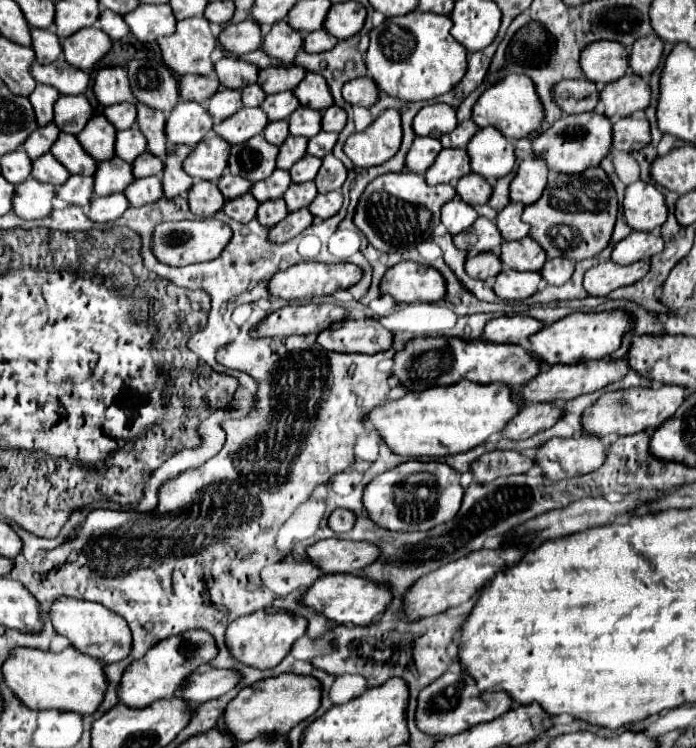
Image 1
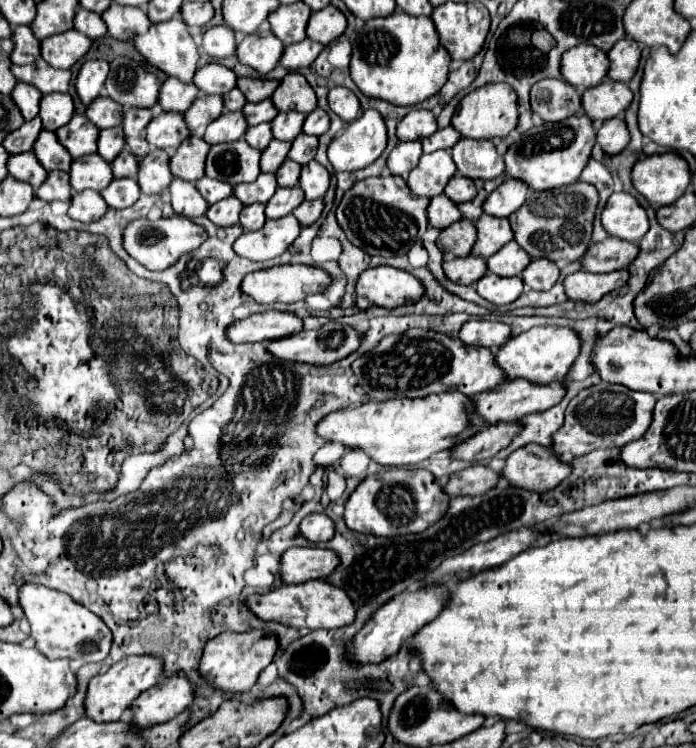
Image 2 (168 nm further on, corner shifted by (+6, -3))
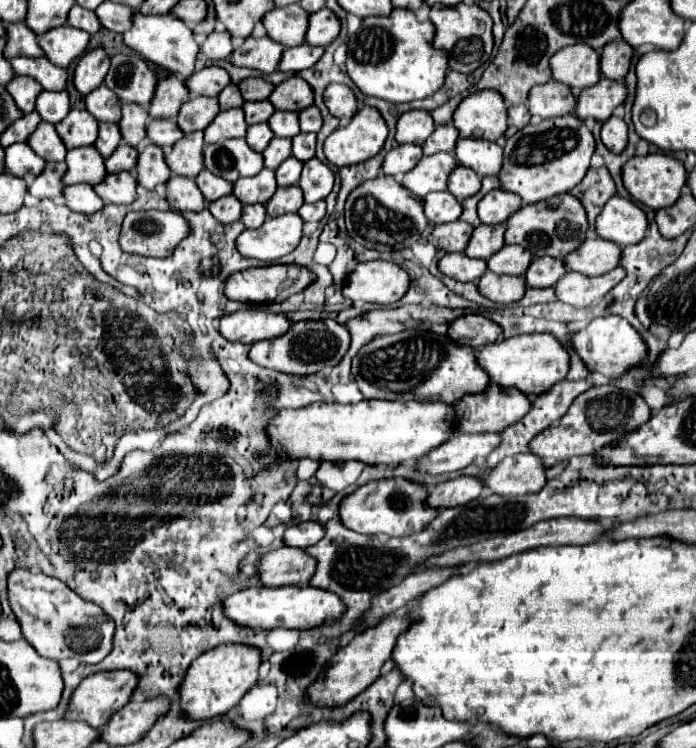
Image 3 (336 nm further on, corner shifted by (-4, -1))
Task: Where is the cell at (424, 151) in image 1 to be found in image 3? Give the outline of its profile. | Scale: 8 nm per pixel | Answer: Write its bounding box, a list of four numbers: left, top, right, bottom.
[382,144,424,176]

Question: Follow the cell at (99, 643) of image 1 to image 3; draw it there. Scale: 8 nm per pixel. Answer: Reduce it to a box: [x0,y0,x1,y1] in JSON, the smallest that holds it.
[8,570,114,664]

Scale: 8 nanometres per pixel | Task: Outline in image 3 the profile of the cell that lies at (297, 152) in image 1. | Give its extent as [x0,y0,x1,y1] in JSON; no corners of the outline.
[262,138,292,170]

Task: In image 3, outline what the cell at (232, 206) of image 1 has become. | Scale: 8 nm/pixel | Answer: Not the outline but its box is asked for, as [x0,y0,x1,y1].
[208,194,242,222]

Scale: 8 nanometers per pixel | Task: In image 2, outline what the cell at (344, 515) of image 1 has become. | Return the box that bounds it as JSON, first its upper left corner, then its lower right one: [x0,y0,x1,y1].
[300,514,334,542]

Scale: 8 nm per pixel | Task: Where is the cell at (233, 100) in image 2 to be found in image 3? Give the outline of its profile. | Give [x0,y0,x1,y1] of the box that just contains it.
[218,84,244,110]

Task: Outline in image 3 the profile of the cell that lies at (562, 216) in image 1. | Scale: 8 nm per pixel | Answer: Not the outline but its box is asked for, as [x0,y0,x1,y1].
[504,194,588,258]

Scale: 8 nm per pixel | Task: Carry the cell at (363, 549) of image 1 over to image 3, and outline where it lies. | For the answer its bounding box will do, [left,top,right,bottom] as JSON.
[258,546,314,586]

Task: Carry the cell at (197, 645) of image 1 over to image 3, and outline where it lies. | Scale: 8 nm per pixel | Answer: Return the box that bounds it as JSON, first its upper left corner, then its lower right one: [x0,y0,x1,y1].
[66,670,138,730]

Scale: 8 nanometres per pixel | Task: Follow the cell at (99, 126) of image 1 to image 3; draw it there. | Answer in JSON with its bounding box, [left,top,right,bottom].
[56,110,98,150]

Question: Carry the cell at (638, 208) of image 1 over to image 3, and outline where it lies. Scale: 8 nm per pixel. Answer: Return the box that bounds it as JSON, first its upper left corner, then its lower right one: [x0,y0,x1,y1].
[596,196,648,246]

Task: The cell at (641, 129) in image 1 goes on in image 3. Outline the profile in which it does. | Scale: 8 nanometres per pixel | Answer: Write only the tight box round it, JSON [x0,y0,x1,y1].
[602,116,628,154]

